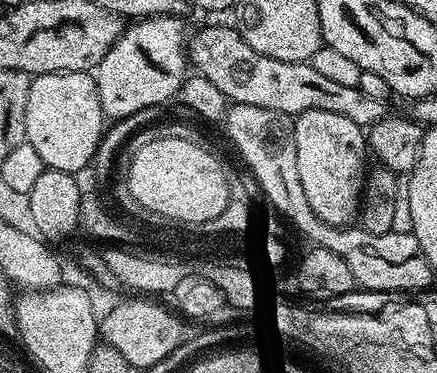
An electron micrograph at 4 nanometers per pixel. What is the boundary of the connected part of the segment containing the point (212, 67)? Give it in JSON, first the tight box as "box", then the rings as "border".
{"box":[189,25,388,128],"border":[[[234,25],[227,26],[207,26],[204,30],[199,30],[189,38],[189,62],[195,66],[200,75],[208,78],[227,97],[228,103],[253,104],[253,108],[273,108],[273,112],[285,112],[292,116],[298,116],[310,110],[324,110],[325,112],[337,112],[337,116],[345,116],[345,120],[353,120],[353,124],[370,128],[376,126],[382,118],[388,117],[388,103],[377,96],[369,96],[361,92],[359,86],[349,84],[337,84],[317,68],[313,68],[310,62],[290,62],[289,60],[273,60],[273,56],[261,56],[261,52],[253,52],[249,44],[235,29]]]}

